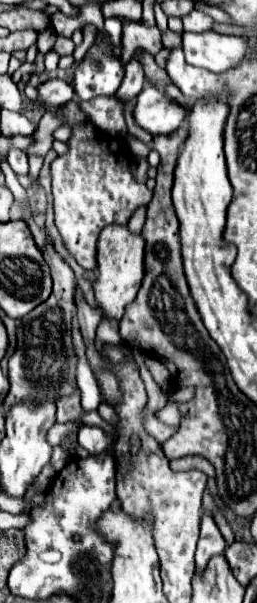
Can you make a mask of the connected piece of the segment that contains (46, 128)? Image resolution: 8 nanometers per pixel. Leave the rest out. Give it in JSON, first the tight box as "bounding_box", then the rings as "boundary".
{"bounding_box":[24,113,60,157],"boundary":[[[46,113],[46,115],[42,117],[42,125],[40,125],[38,131],[32,135],[32,137],[34,137],[34,143],[32,143],[28,149],[24,149],[24,153],[26,153],[26,155],[46,157],[46,153],[48,153],[50,147],[52,147],[52,133],[54,133],[56,127],[60,127],[60,123],[56,123],[56,117],[52,117],[52,115]]]}

